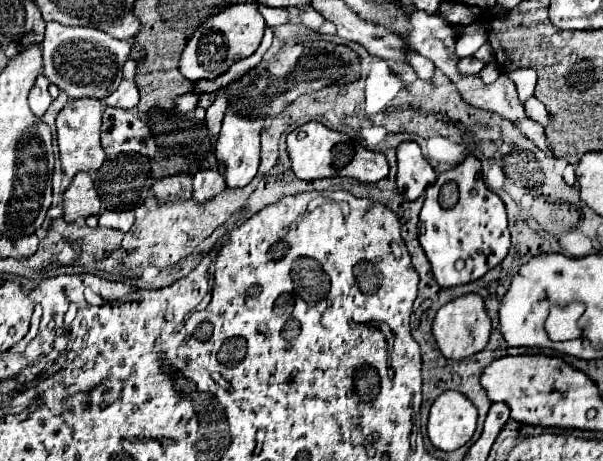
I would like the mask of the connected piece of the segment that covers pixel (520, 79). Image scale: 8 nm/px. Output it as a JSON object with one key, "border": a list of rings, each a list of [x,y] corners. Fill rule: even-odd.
{"border":[[[515,70],[513,72],[513,82],[517,82],[517,94],[521,104],[525,104],[535,90],[535,82],[537,82],[537,72],[535,70]]]}

